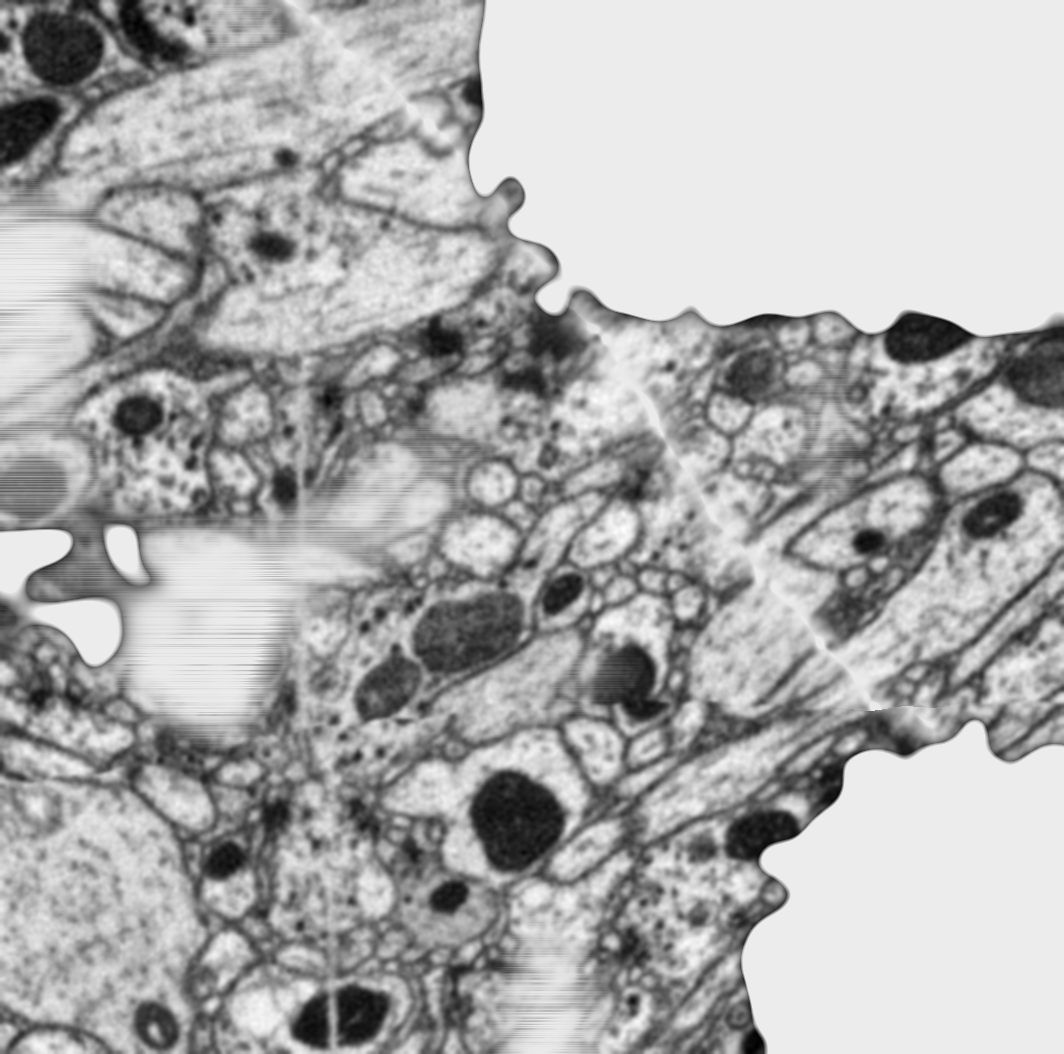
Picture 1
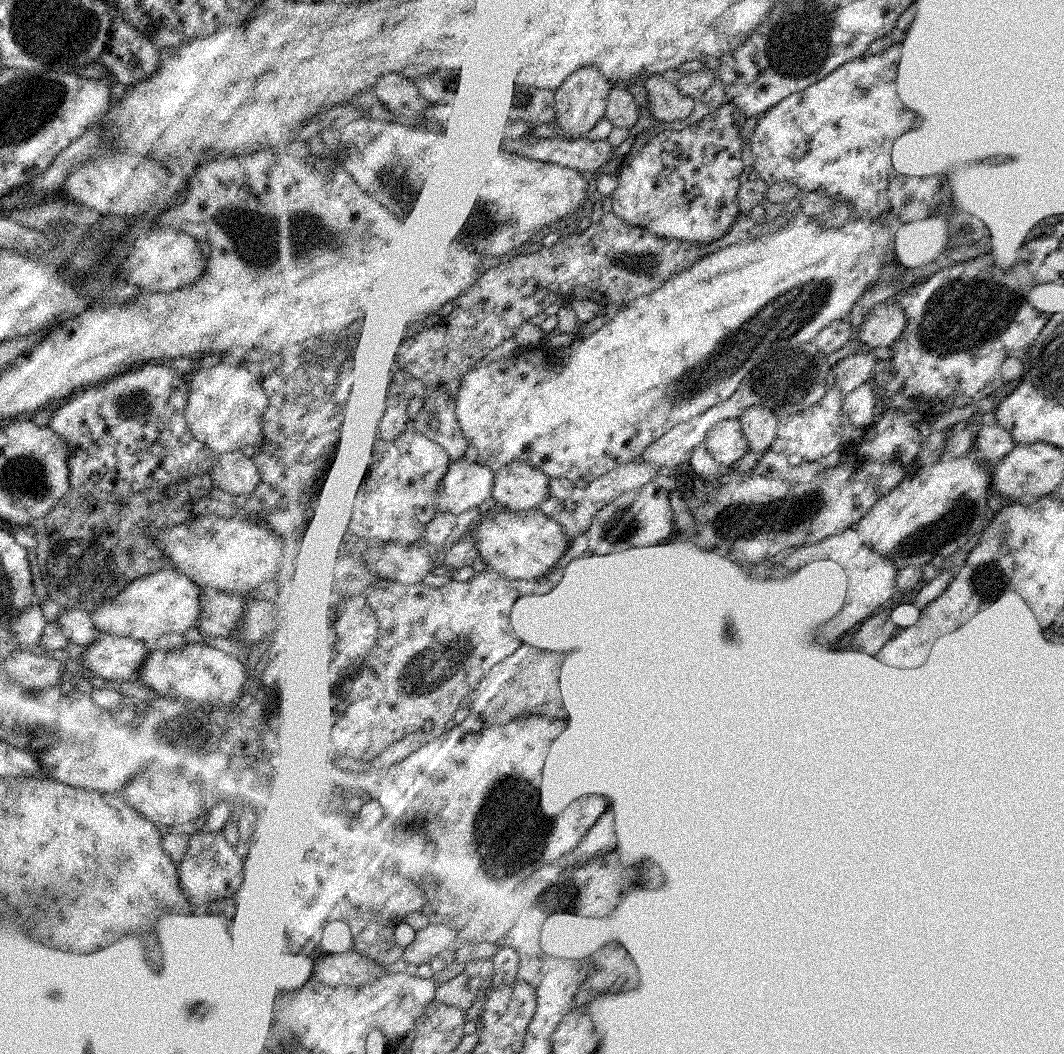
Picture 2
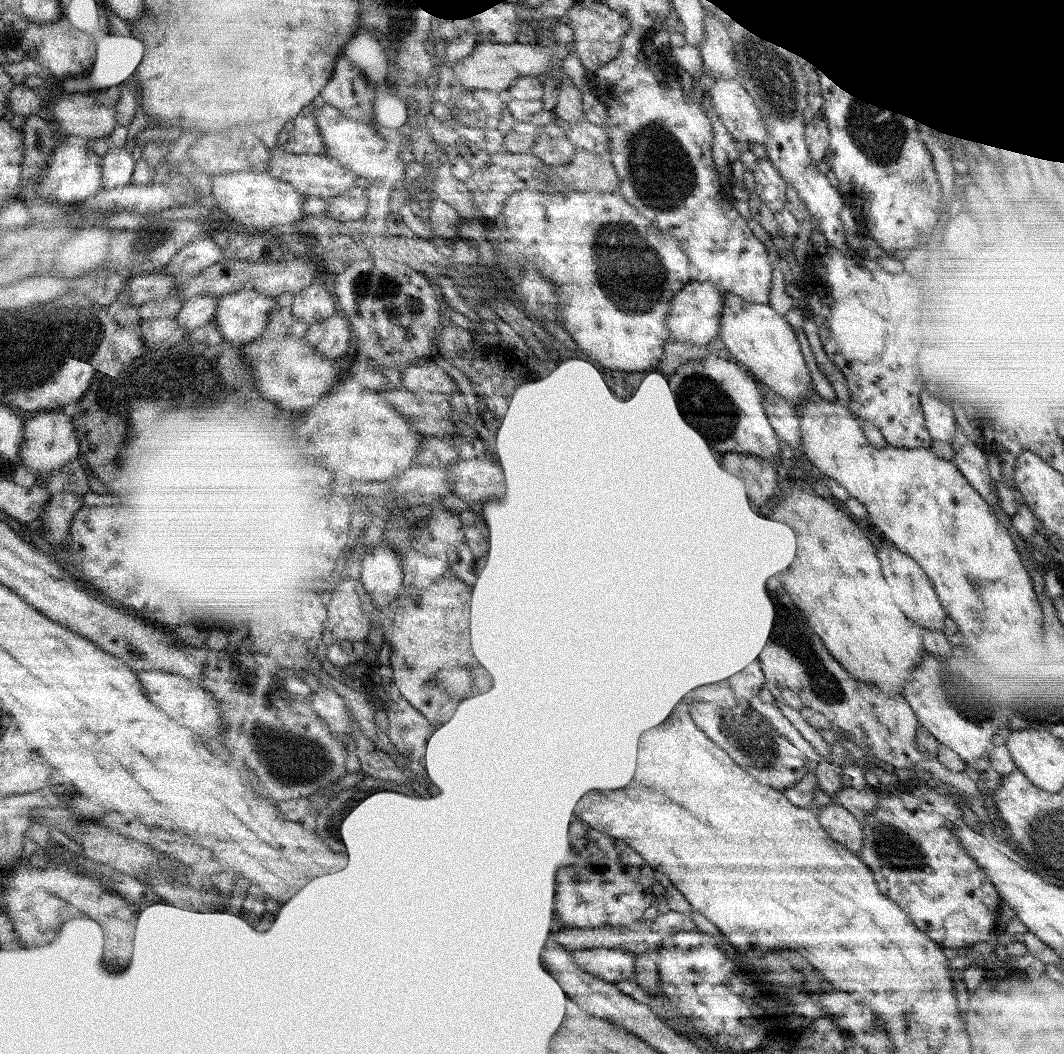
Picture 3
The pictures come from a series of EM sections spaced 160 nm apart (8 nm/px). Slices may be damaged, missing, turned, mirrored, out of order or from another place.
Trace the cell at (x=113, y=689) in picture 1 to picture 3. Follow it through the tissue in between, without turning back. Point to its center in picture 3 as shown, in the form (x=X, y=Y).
(x=240, y=316)

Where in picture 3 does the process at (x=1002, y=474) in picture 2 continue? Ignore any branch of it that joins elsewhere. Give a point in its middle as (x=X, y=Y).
(x=1046, y=759)

